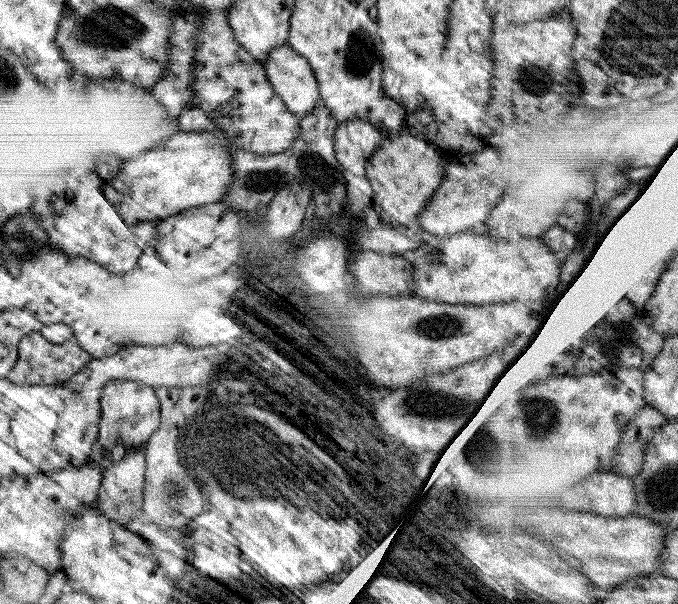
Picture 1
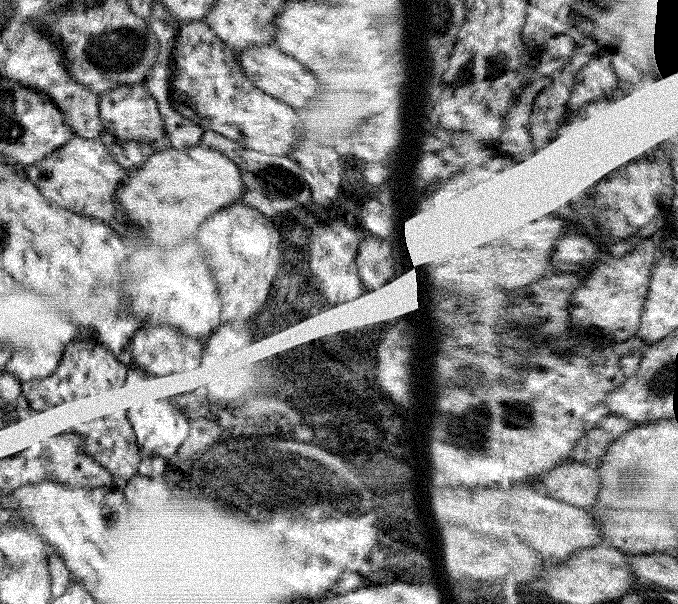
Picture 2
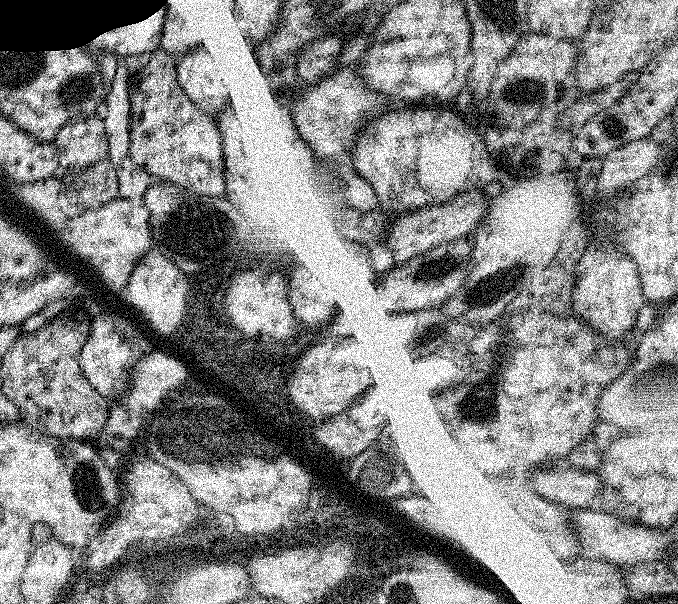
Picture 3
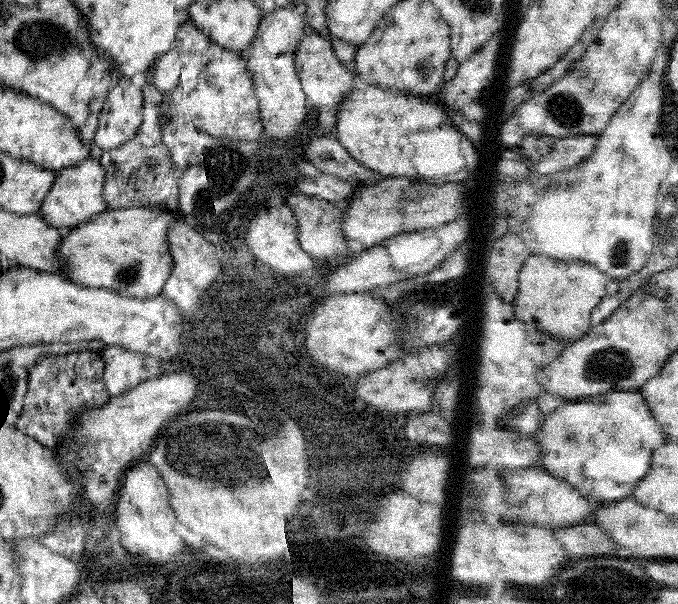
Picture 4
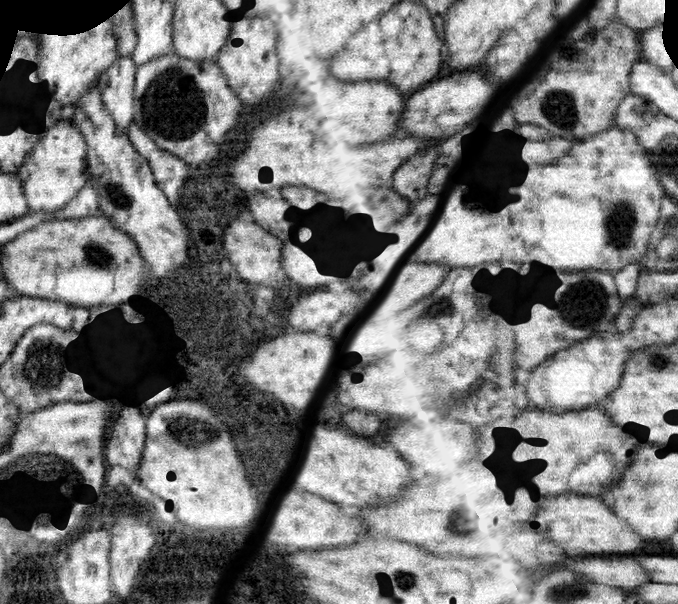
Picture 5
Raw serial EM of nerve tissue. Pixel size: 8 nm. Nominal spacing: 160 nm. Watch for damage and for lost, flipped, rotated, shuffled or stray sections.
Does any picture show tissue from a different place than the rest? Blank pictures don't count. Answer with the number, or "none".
none

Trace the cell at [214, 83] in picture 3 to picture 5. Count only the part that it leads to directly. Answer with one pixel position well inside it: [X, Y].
[201, 23]

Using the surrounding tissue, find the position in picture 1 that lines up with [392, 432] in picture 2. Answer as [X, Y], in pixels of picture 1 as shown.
[336, 395]

